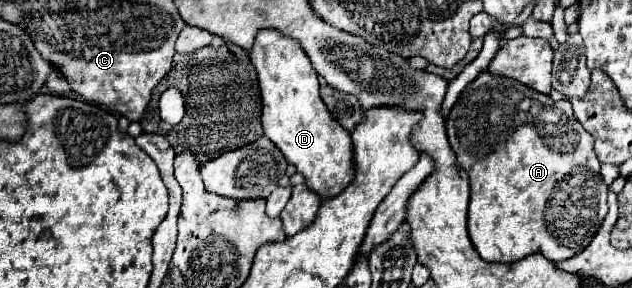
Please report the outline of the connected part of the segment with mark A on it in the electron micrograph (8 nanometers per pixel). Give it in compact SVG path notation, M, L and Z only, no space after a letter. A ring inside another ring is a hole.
M485 71L471 85L467 85L465 91L461 93L457 105L453 107L453 111L447 119L447 137L449 137L451 149L457 157L457 165L467 171L469 181L471 181L469 235L471 235L471 241L473 241L477 253L481 255L481 259L511 263L511 261L523 259L531 253L543 253L551 261L563 261L563 259L569 259L573 255L577 255L579 251L585 249L585 245L589 245L589 239L593 239L593 235L597 233L599 225L603 223L603 219L607 215L607 185L601 177L601 161L597 159L597 155L593 151L593 137L575 119L571 103L567 99L553 101L549 95L537 93L537 91L521 85L519 81L505 79L505 77L493 77Z

